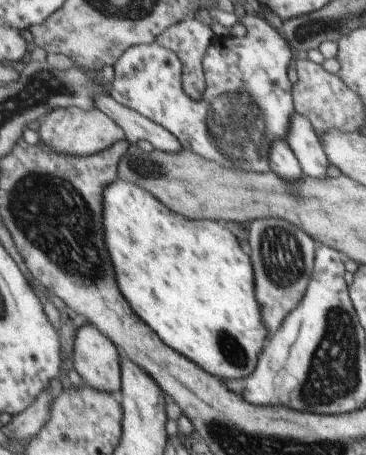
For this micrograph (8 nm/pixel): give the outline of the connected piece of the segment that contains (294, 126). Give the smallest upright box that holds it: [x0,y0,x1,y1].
[286,112,330,179]

